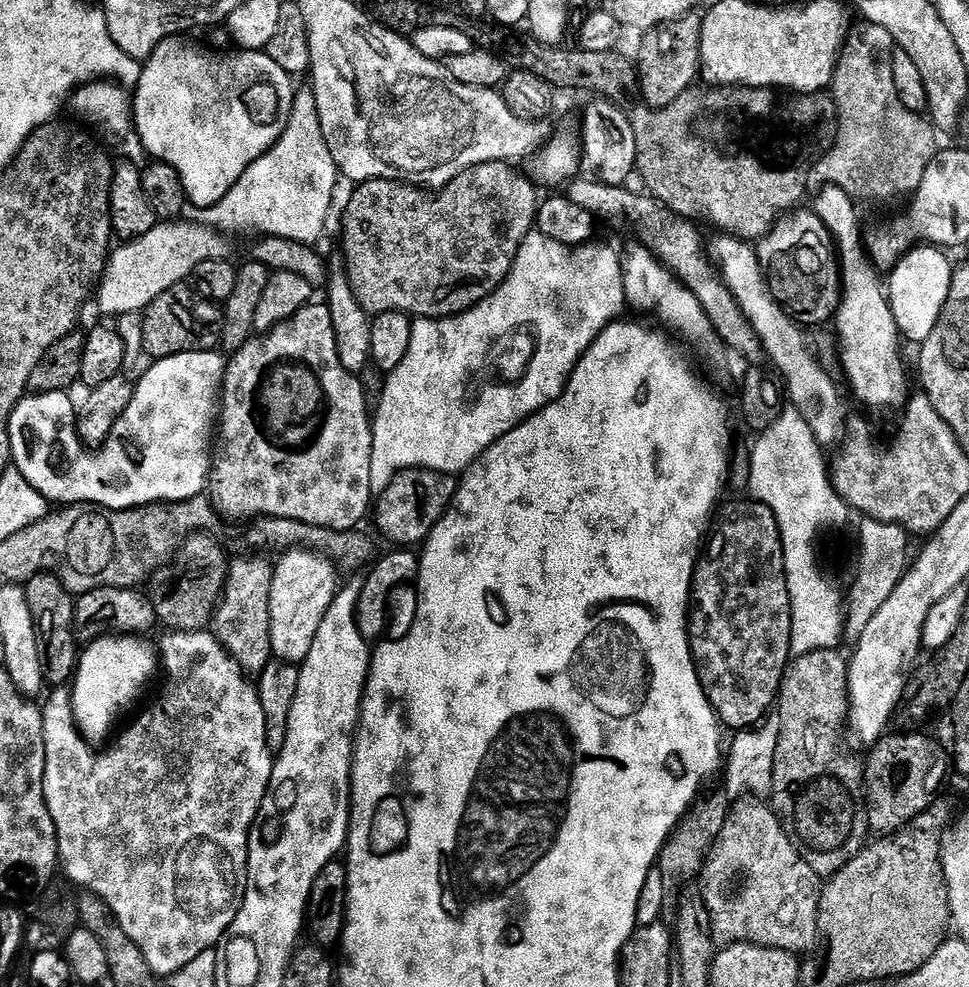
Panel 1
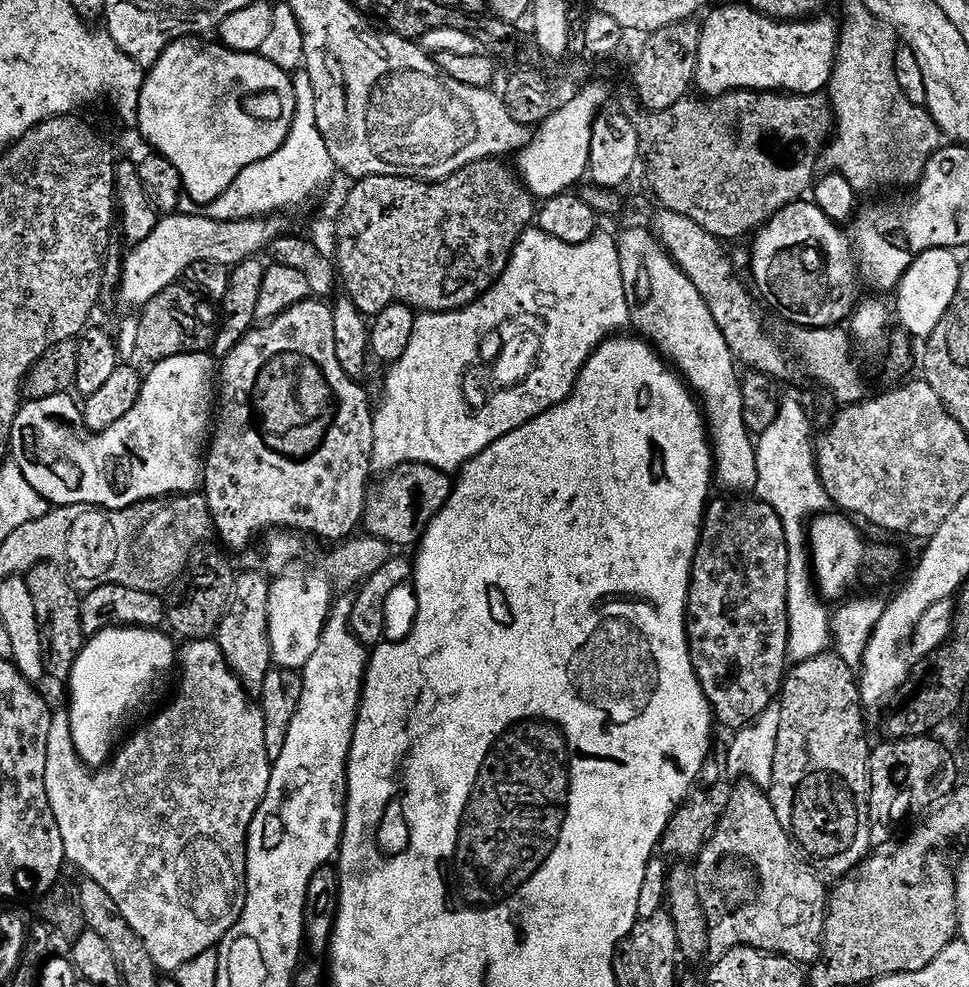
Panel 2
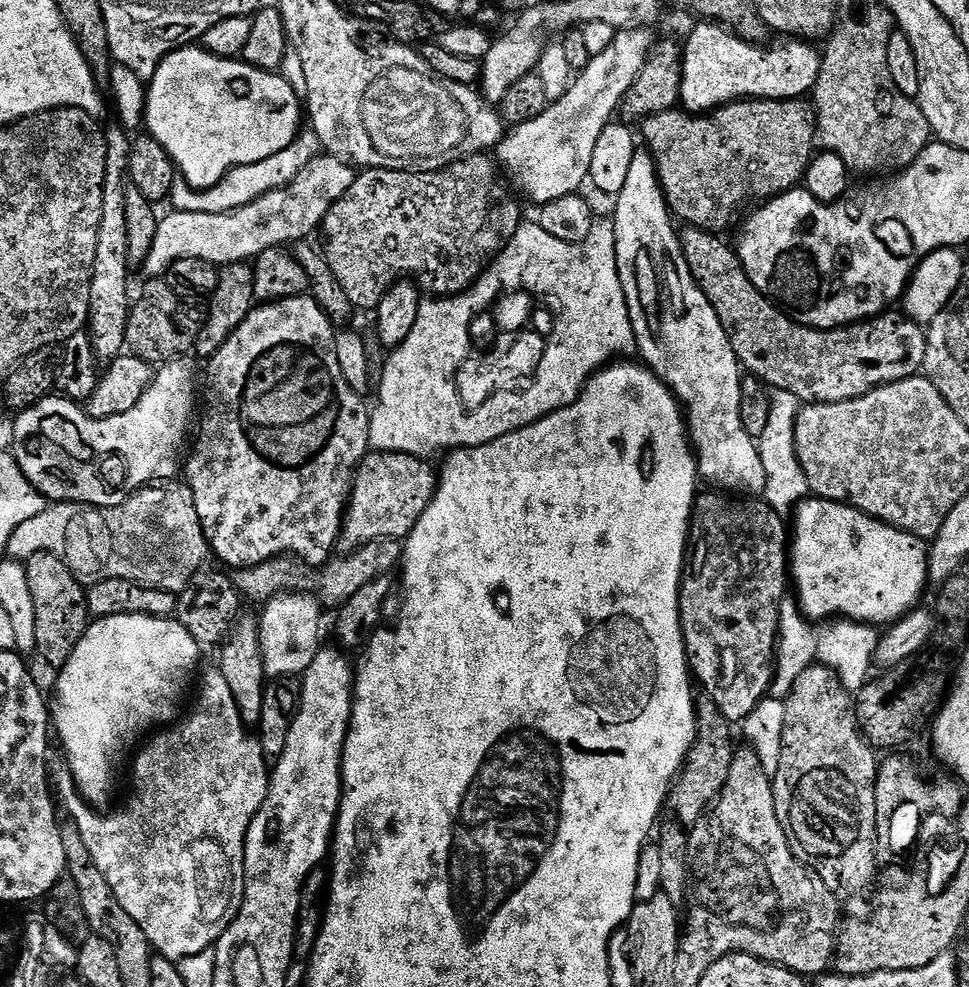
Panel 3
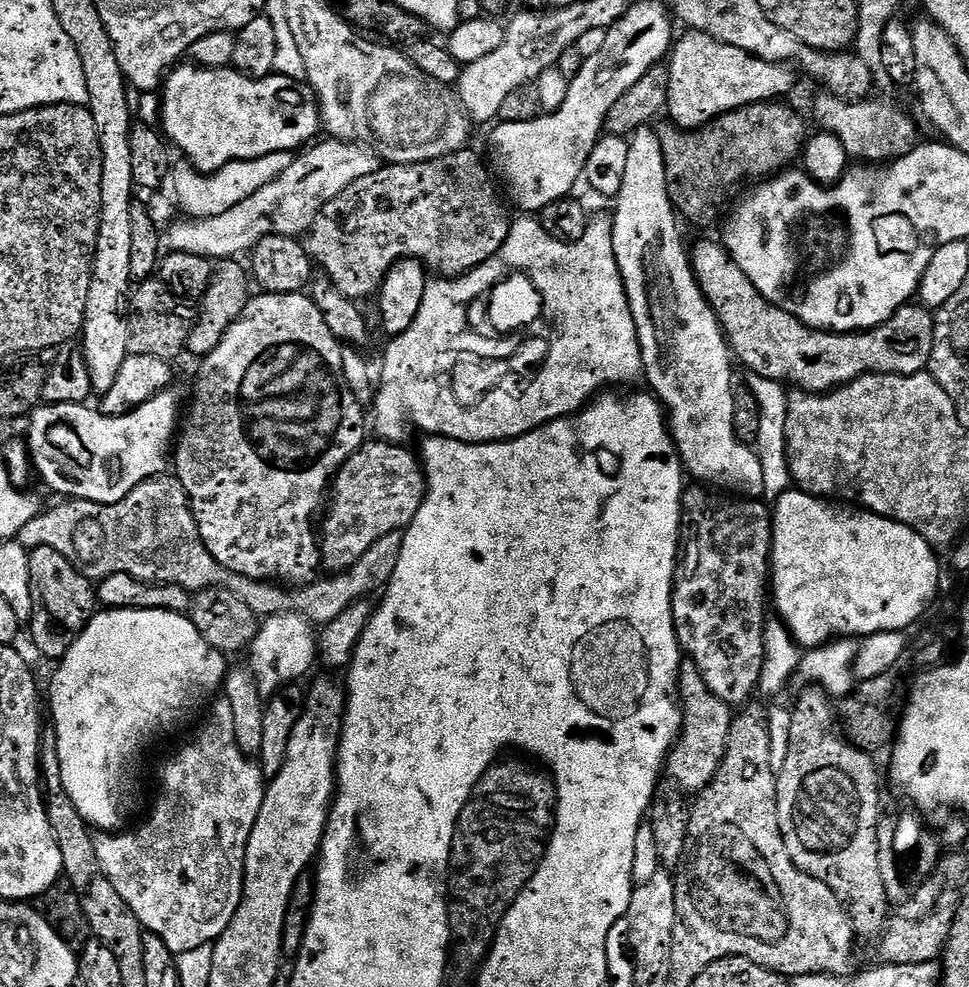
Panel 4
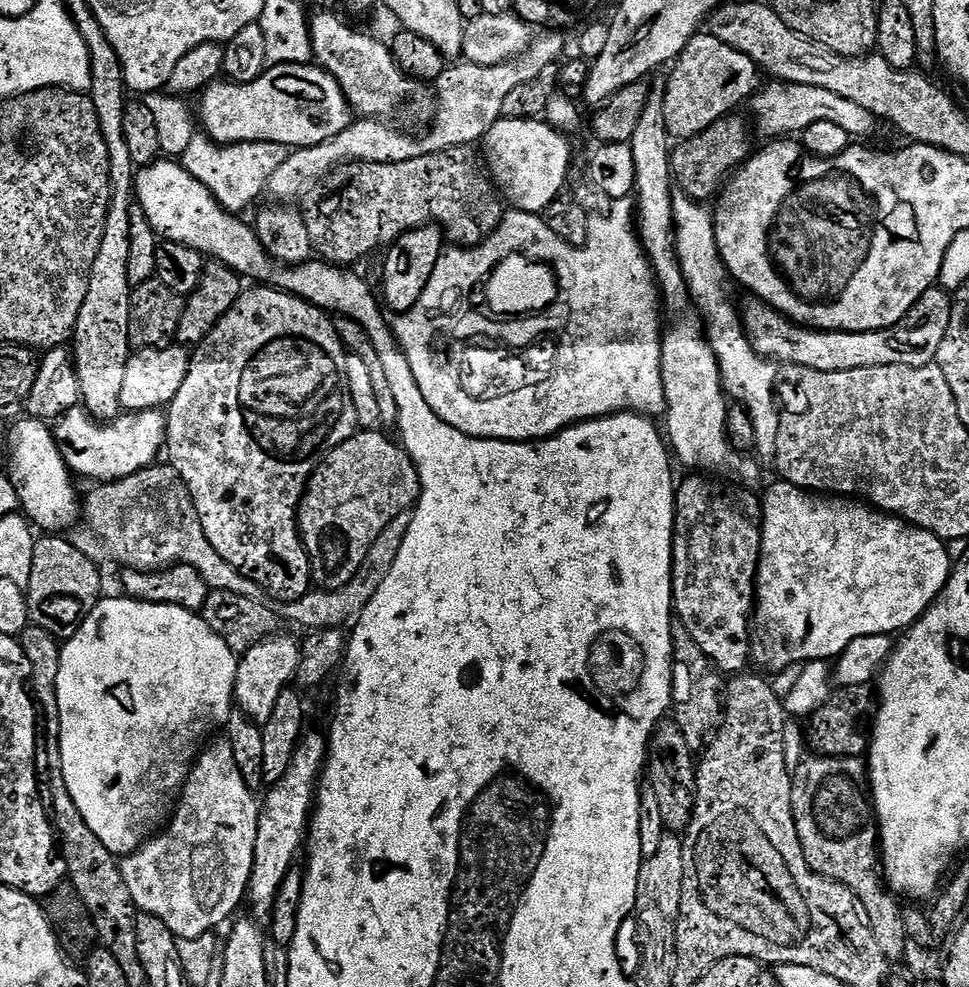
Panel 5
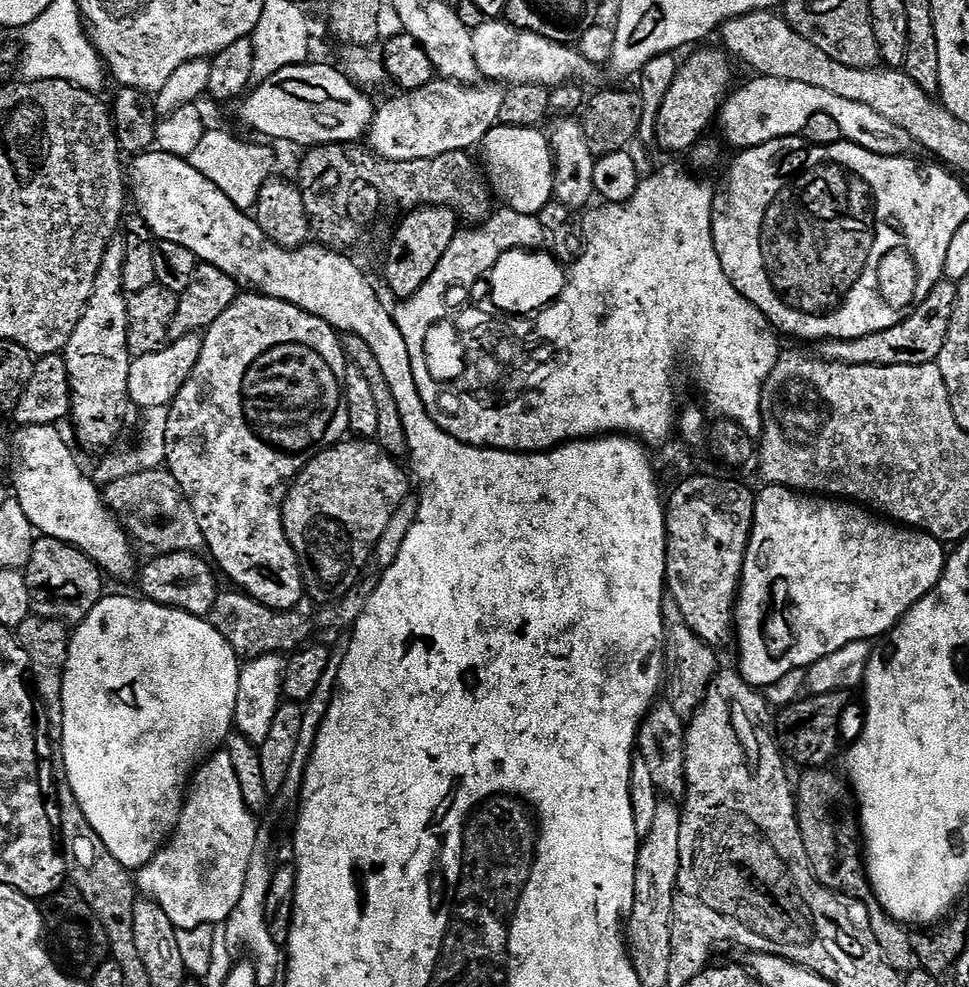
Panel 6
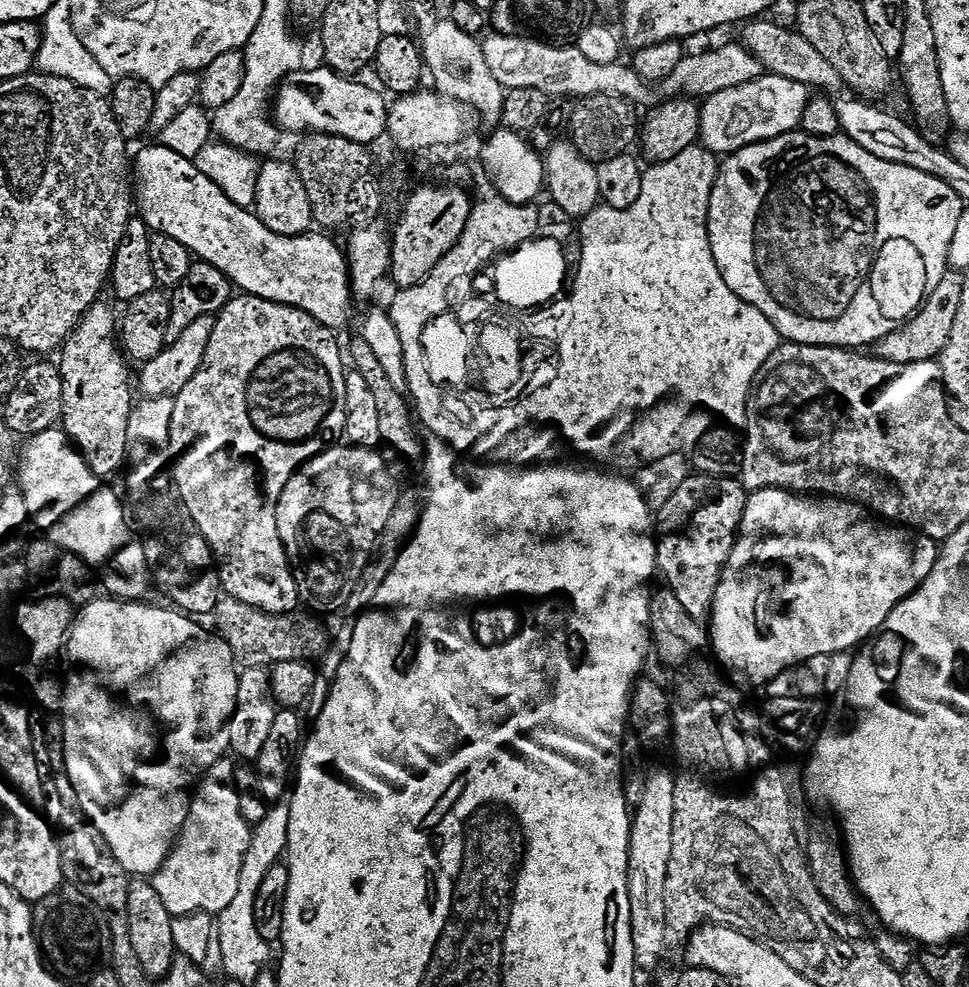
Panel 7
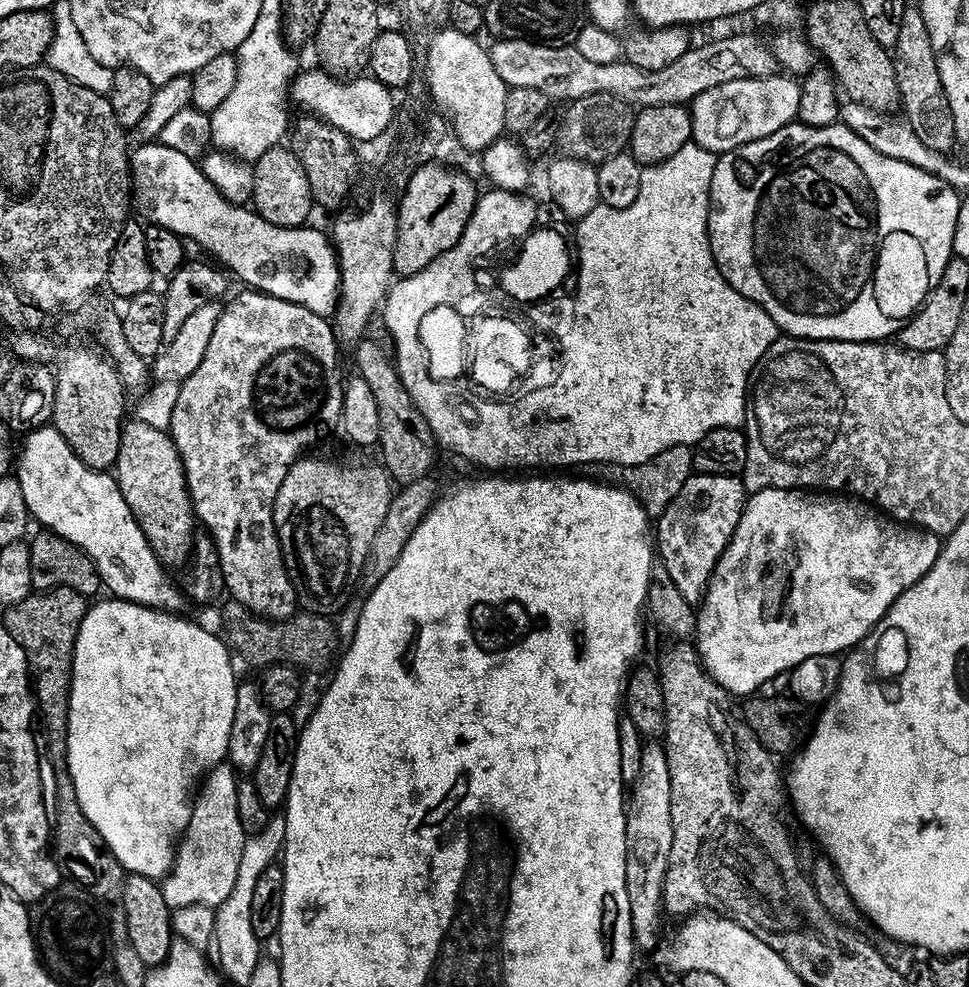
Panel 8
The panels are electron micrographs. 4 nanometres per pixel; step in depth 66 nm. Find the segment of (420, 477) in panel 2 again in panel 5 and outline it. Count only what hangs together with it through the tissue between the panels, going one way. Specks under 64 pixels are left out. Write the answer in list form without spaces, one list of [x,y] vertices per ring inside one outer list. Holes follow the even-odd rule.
[[[358,430],[342,446],[325,456],[319,468],[312,473],[304,495],[300,497],[298,527],[300,540],[310,558],[312,582],[317,589],[328,592],[346,586],[364,564],[367,551],[391,524],[391,520],[411,509],[420,499],[420,479],[408,452],[395,439],[387,440],[380,430]]]

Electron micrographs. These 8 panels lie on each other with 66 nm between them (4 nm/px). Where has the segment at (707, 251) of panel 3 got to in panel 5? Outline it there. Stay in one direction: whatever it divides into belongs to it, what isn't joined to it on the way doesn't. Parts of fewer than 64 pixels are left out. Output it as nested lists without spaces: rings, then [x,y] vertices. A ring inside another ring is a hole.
[[[927,288],[920,301],[897,324],[869,332],[826,332],[801,326],[766,301],[755,298],[748,298],[744,305],[741,303],[738,311],[750,346],[765,360],[780,366],[797,364],[818,372],[837,372],[891,364],[917,368],[933,363],[942,338],[946,338],[946,326],[950,326],[952,301],[953,297],[945,289]]]

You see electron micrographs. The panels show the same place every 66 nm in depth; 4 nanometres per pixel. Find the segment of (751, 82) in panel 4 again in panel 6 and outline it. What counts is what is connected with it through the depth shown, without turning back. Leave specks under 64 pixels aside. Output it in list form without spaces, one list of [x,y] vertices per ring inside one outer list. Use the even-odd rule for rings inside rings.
[[[701,47],[699,50],[701,52],[696,52],[693,54],[692,57],[689,58],[688,61],[681,63],[679,67],[676,69],[676,77],[674,78],[674,82],[670,86],[670,90],[666,90],[666,98],[662,98],[662,106],[658,110],[658,114],[656,115],[655,121],[656,121],[656,139],[654,141],[655,147],[658,146],[661,148],[662,151],[664,152],[684,152],[687,153],[689,150],[691,150],[694,145],[700,143],[702,137],[705,135],[704,132],[707,130],[708,127],[711,126],[713,127],[714,121],[717,119],[718,113],[720,111],[720,106],[721,104],[724,103],[730,89],[733,87],[732,84],[732,64],[733,61],[729,59],[727,55],[723,51],[720,52],[715,52],[714,49],[712,48],[704,48]]]

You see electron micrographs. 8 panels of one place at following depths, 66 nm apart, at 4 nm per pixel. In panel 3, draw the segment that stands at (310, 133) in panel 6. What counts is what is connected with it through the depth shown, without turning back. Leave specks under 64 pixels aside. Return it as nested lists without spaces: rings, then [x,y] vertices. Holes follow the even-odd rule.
[[[189,46],[174,50],[158,66],[154,78],[146,88],[146,99],[144,101],[144,114],[142,120],[143,123],[148,123],[148,128],[146,128],[147,135],[156,139],[158,143],[168,151],[169,157],[178,169],[179,175],[184,176],[189,186],[196,189],[207,189],[216,186],[218,182],[222,181],[224,175],[234,170],[236,167],[261,162],[262,159],[270,158],[271,155],[278,154],[280,150],[286,150],[301,131],[300,116],[302,120],[301,97],[297,95],[296,90],[292,88],[290,82],[285,80],[282,75],[264,72],[260,68],[245,64],[243,59],[240,58],[227,60],[221,56],[216,56],[203,46]]]

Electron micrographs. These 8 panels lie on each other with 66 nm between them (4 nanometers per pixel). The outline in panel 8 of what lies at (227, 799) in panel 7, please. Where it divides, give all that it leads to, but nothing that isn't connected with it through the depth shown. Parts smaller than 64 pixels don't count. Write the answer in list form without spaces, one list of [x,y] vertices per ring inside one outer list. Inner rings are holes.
[[[228,762],[219,764],[203,781],[190,826],[178,845],[176,863],[162,884],[169,908],[206,906],[216,910],[233,893],[246,841],[242,818],[238,818],[239,789],[238,773]]]

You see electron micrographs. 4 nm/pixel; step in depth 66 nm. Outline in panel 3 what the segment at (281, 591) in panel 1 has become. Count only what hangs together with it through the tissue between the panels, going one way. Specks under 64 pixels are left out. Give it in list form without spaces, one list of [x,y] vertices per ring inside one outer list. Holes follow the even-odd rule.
[[[283,591],[264,604],[262,611],[264,613],[259,613],[258,619],[265,677],[299,677],[322,650],[322,644],[320,644],[322,605],[320,601],[315,595],[305,591]]]

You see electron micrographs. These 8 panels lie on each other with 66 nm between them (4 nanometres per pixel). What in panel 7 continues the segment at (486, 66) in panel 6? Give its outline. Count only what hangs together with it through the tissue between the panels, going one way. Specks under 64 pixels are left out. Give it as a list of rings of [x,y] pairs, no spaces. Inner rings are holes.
[[[491,35],[483,37],[482,47],[486,66],[490,66],[490,74],[498,78],[500,85],[505,90],[510,88],[542,90],[549,98],[613,96],[628,100],[634,106],[647,110],[656,107],[657,104],[663,104],[665,100],[707,98],[718,90],[730,90],[734,86],[742,86],[746,82],[757,80],[766,72],[758,58],[750,54],[743,43],[736,42],[724,44],[721,48],[712,48],[709,52],[696,52],[693,56],[692,53],[685,54],[678,62],[678,66],[670,70],[668,77],[646,86],[646,81],[636,73],[631,63],[617,62],[602,66],[598,62],[590,62],[590,58],[582,54],[579,46],[549,44],[527,36]]]

